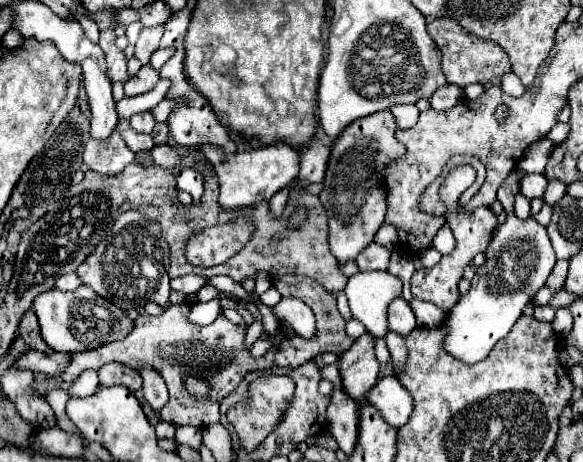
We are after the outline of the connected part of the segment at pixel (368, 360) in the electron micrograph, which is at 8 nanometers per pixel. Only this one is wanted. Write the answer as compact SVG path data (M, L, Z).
M371 333L359 337L359 341L355 341L351 349L343 353L339 359L339 371L345 391L357 401L377 383L379 361L375 357L375 337Z

